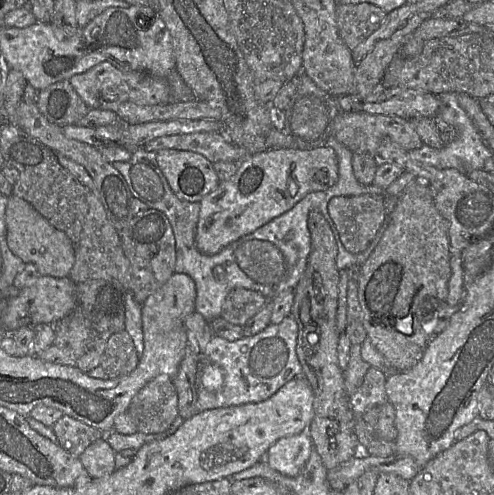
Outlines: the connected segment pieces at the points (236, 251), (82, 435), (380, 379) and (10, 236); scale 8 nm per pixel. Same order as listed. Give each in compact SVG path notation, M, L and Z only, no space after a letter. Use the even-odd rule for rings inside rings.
M138 148L132 152L131 158L126 162L113 162L112 165L116 168L126 180L130 192L134 198L141 200L150 209L156 209L167 217L172 227L175 237L176 247L176 265L175 273L183 273L189 275L196 285L196 300L195 309L208 322L220 317L222 306L227 295L232 289L245 288L261 293L268 300L272 300L280 293L287 290L294 290L302 274L305 271L308 256L311 250L311 234L308 228L308 215L313 209L318 210L327 220L334 234L335 242L338 246L341 242L334 221L330 218L328 208L326 207L327 198L324 199L309 199L310 195L306 195L298 203L295 204L289 211L274 218L270 222L261 226L254 232L245 235L238 240L230 243L221 251L214 255L205 255L201 253L195 243L195 235L197 223L200 213L200 202L189 202L182 200L173 192L164 174L157 164L157 152L146 151Z
M65 414L52 426L52 431L58 444L77 458L94 441L103 438L100 430Z
M375 367L367 369L362 384L349 396L349 404L354 416L361 416L374 406L382 406L388 401L385 390L387 372Z
M13 194L8 197L5 220L7 244L15 256L32 263L42 276L69 277L75 255L72 242L64 232L53 227L29 202Z

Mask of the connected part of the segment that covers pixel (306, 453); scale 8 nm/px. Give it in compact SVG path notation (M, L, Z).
M307 432L287 436L276 441L266 453L268 465L275 471L295 477L304 468L313 450Z

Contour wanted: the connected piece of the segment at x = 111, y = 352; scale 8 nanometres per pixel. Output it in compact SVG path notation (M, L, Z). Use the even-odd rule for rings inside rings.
M125 331L112 334L102 355L100 367L108 379L123 377L138 365L139 357L130 335Z

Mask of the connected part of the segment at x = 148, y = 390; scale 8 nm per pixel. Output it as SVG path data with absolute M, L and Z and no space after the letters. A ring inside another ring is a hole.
M159 375L148 382L132 398L127 412L140 433L168 430L179 416L178 394L172 379Z

